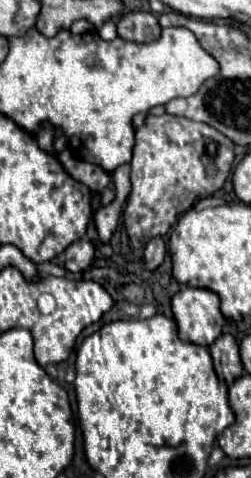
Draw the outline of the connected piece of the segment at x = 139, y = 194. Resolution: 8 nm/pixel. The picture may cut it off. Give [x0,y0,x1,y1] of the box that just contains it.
[123,115,235,249]

